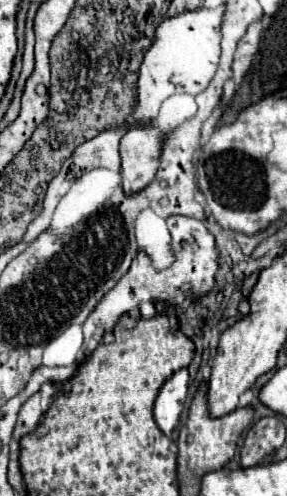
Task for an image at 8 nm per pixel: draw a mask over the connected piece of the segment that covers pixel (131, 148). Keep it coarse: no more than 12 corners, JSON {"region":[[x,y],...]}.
{"region":[[133,125],[121,139],[125,195],[143,191],[161,157],[157,127]]}

